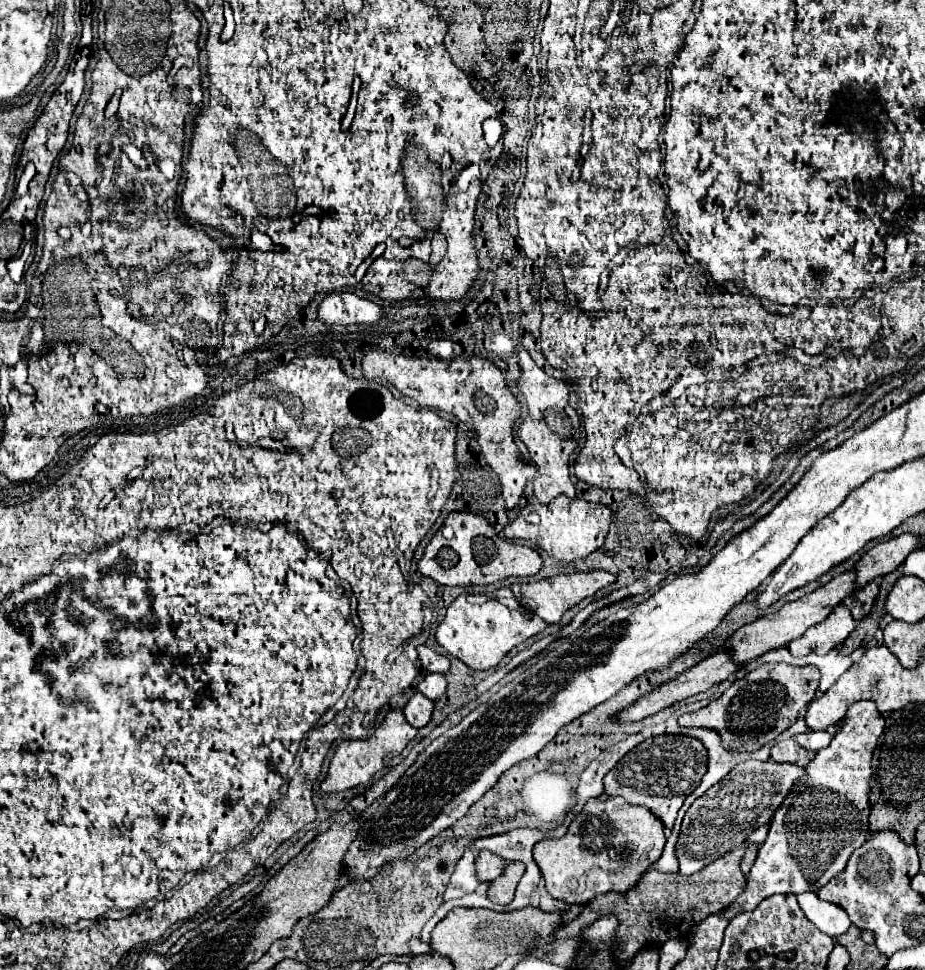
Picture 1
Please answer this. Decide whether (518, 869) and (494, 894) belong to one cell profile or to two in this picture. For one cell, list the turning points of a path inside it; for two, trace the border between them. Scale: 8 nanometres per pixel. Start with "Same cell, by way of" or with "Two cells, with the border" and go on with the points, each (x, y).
Same cell, by way of (507, 883)

